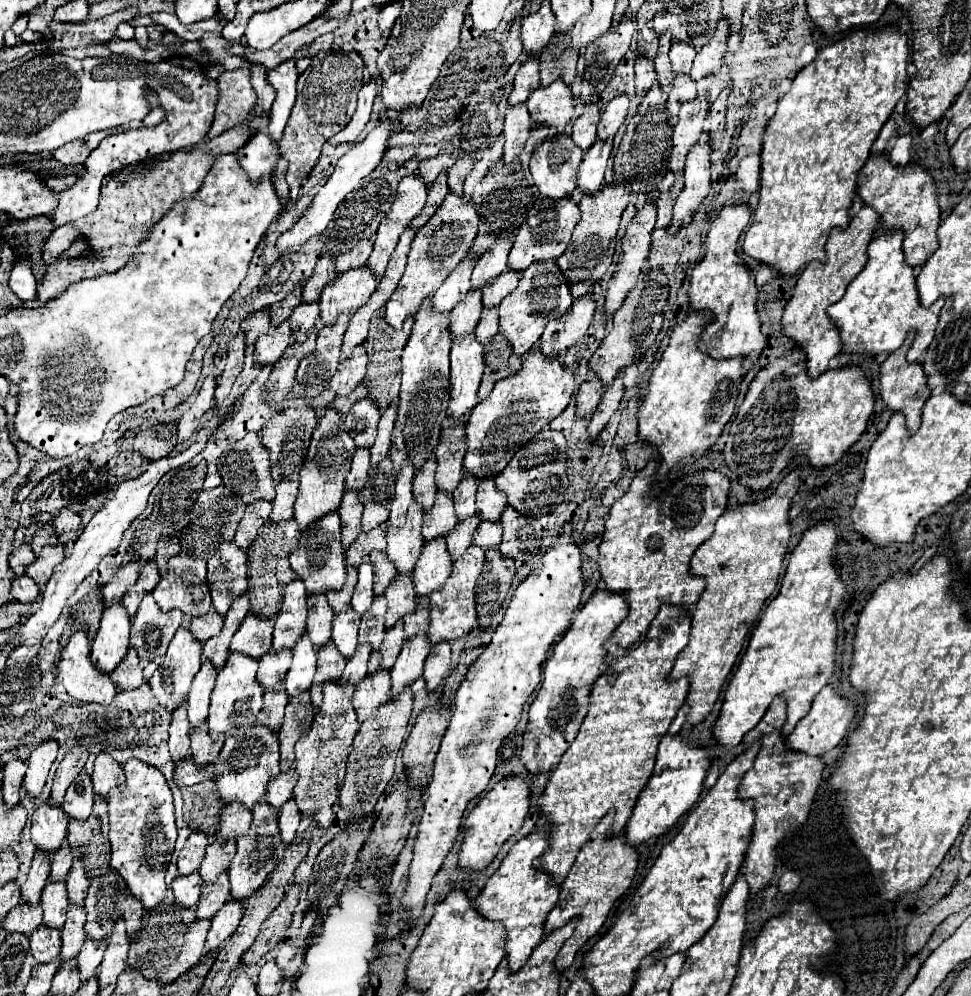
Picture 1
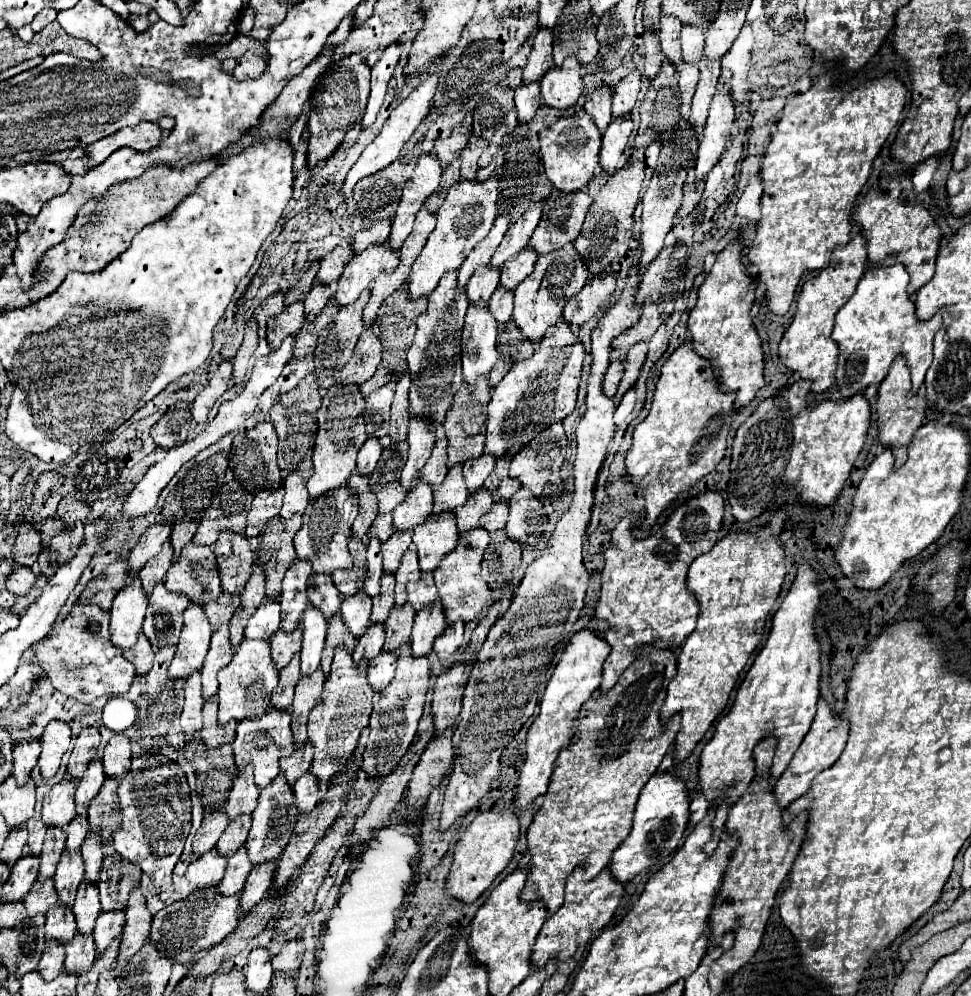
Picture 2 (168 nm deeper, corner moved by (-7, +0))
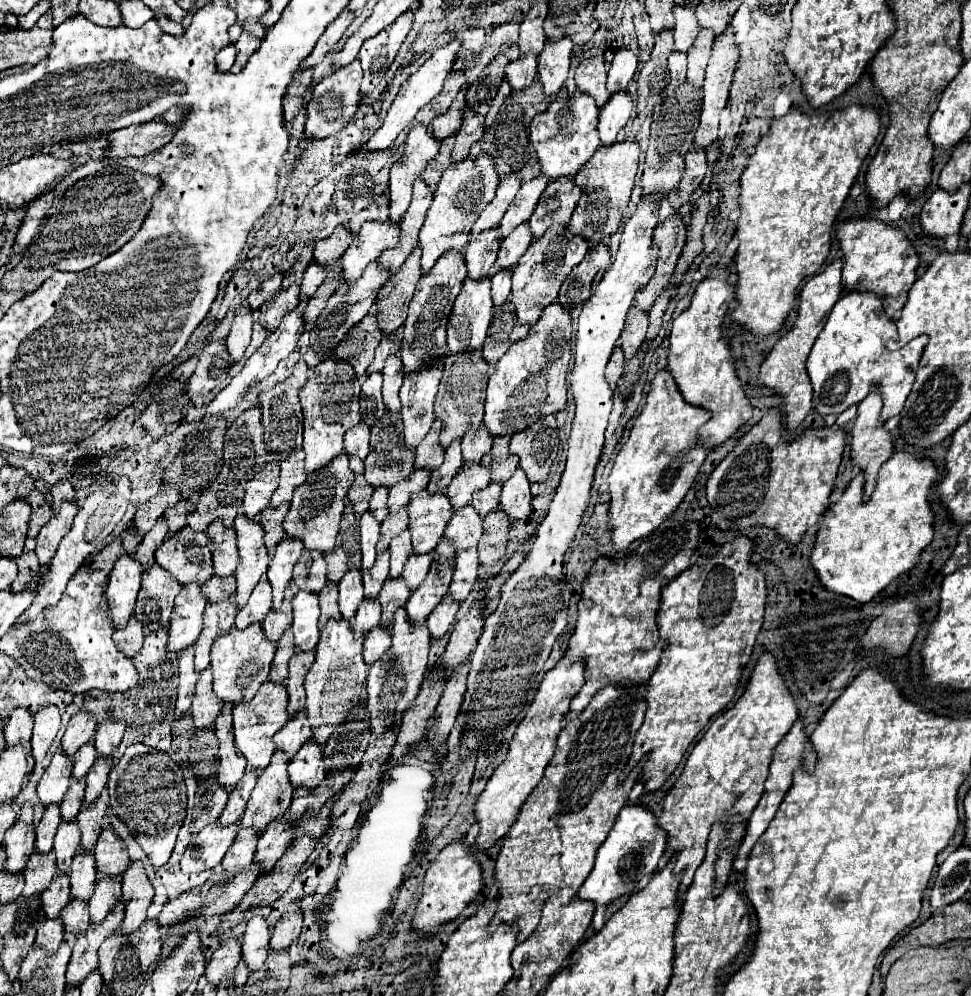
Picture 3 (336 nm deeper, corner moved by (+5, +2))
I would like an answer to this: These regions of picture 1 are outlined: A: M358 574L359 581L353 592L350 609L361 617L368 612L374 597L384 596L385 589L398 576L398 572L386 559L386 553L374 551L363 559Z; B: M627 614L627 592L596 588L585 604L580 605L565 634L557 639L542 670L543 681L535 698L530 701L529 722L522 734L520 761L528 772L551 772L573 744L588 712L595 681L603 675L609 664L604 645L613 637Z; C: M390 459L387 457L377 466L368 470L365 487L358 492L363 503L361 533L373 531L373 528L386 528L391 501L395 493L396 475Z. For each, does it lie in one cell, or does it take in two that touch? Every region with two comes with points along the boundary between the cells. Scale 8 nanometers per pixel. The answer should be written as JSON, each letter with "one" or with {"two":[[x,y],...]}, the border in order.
{"A":{"two":[[368,557],[373,574],[372,587],[374,596]]},"B":"one","C":"one"}

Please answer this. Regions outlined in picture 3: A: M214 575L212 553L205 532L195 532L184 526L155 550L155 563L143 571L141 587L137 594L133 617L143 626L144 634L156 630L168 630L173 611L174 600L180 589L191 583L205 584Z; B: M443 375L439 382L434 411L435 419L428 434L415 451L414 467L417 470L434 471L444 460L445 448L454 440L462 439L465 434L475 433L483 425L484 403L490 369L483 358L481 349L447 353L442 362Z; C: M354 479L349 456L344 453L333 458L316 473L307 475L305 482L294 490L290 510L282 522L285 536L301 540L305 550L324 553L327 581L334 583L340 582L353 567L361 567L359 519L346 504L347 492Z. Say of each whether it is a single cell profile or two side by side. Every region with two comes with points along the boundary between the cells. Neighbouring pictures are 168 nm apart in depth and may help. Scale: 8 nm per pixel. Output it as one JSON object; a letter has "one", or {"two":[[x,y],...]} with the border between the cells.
{"A":{"two":[[154,563],[157,563],[183,586]]},"B":{"two":[[435,419],[441,423],[438,441],[444,449]]},"C":{"two":[[346,504],[341,513],[340,527],[337,531],[333,547],[324,553]]}}

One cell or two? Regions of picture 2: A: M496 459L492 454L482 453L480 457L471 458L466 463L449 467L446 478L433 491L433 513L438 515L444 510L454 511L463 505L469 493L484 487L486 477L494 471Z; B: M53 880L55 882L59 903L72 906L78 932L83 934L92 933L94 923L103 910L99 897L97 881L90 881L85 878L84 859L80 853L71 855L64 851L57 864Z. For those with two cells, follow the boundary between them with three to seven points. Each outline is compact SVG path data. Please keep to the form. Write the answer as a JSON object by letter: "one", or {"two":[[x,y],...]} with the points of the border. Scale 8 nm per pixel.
{"A":{"two":[[464,463],[462,475],[469,492]]},"B":{"two":[[84,878],[76,888],[72,905]]}}

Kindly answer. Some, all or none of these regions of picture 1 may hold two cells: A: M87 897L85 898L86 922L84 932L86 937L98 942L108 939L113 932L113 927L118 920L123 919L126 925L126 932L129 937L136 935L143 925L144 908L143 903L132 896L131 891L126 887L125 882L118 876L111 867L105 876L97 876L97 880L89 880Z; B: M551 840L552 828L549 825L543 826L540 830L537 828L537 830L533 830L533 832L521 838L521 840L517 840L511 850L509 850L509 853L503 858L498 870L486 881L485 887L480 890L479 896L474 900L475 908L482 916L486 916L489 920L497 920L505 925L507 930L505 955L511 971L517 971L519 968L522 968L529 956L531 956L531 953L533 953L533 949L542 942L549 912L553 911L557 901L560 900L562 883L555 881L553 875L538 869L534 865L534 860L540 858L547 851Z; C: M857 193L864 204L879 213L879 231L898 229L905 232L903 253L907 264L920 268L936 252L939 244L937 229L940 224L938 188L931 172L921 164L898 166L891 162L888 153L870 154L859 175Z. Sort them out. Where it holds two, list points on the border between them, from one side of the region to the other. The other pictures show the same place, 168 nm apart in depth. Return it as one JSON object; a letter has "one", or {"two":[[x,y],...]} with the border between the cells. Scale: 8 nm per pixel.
{"A":"one","B":"one","C":"one"}

